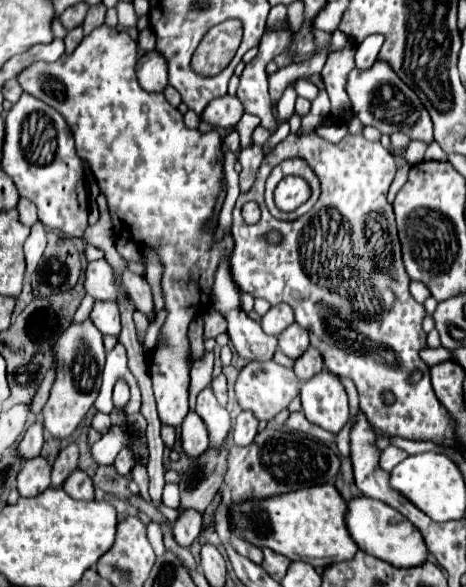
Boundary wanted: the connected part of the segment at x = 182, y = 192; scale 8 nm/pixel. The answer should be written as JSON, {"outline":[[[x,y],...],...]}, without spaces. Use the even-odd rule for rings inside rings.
{"outline":[[[106,24],[96,28],[90,36],[86,36],[80,46],[70,54],[70,56],[62,56],[58,62],[34,62],[32,66],[28,66],[20,76],[18,76],[18,82],[20,86],[40,98],[42,102],[50,104],[52,108],[56,108],[64,118],[66,122],[70,124],[70,130],[74,132],[74,138],[76,138],[76,152],[80,158],[84,158],[90,168],[92,168],[92,174],[98,182],[98,188],[100,192],[106,196],[108,200],[108,210],[110,210],[110,216],[112,216],[112,224],[114,224],[114,234],[122,240],[132,240],[136,242],[138,246],[142,248],[152,248],[160,262],[162,262],[162,294],[164,294],[164,308],[168,310],[168,316],[166,316],[166,322],[160,330],[160,336],[158,336],[158,342],[156,342],[156,348],[152,350],[152,358],[150,358],[150,376],[152,376],[152,386],[154,386],[154,396],[156,396],[156,404],[158,404],[158,414],[160,414],[160,420],[162,424],[170,424],[174,428],[178,428],[182,424],[182,420],[186,418],[188,414],[188,386],[190,386],[190,342],[188,342],[188,326],[192,322],[192,318],[196,318],[200,312],[206,312],[210,308],[210,294],[212,294],[212,284],[214,284],[214,274],[218,270],[218,262],[222,262],[224,258],[228,258],[232,254],[232,248],[234,248],[234,238],[232,234],[224,234],[222,240],[214,242],[214,234],[216,234],[216,226],[208,226],[210,224],[210,218],[214,216],[214,206],[216,206],[216,200],[218,200],[218,194],[222,189],[221,182],[225,179],[224,172],[224,154],[222,151],[222,139],[218,130],[210,130],[210,132],[200,132],[200,130],[190,130],[186,128],[184,124],[184,116],[180,114],[178,108],[174,108],[172,104],[168,104],[168,100],[164,98],[162,92],[158,94],[148,94],[146,90],[140,88],[138,80],[136,80],[136,62],[138,62],[138,44],[136,40],[130,38],[128,32],[124,30],[116,30],[116,28],[108,28]]]}

